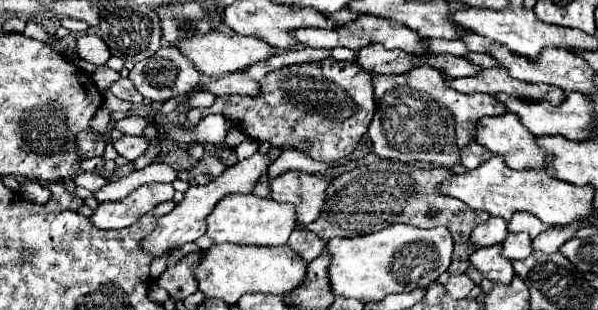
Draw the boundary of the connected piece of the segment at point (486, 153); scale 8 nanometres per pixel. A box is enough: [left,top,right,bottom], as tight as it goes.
[460,142,492,168]

